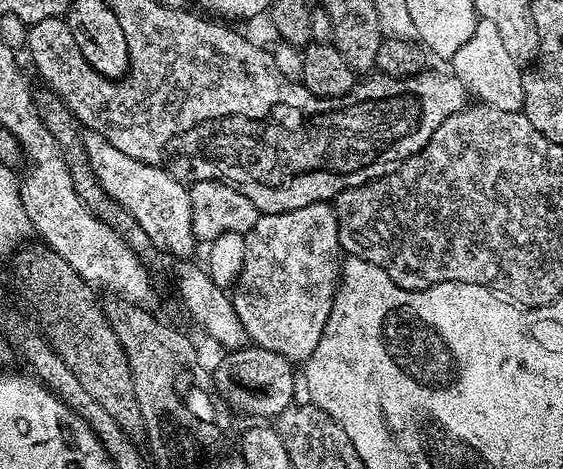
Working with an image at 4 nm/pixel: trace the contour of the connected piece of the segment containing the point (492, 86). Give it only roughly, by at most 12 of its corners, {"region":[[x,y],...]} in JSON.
{"region":[[477,19],[450,59],[479,103],[523,109],[525,73]]}

